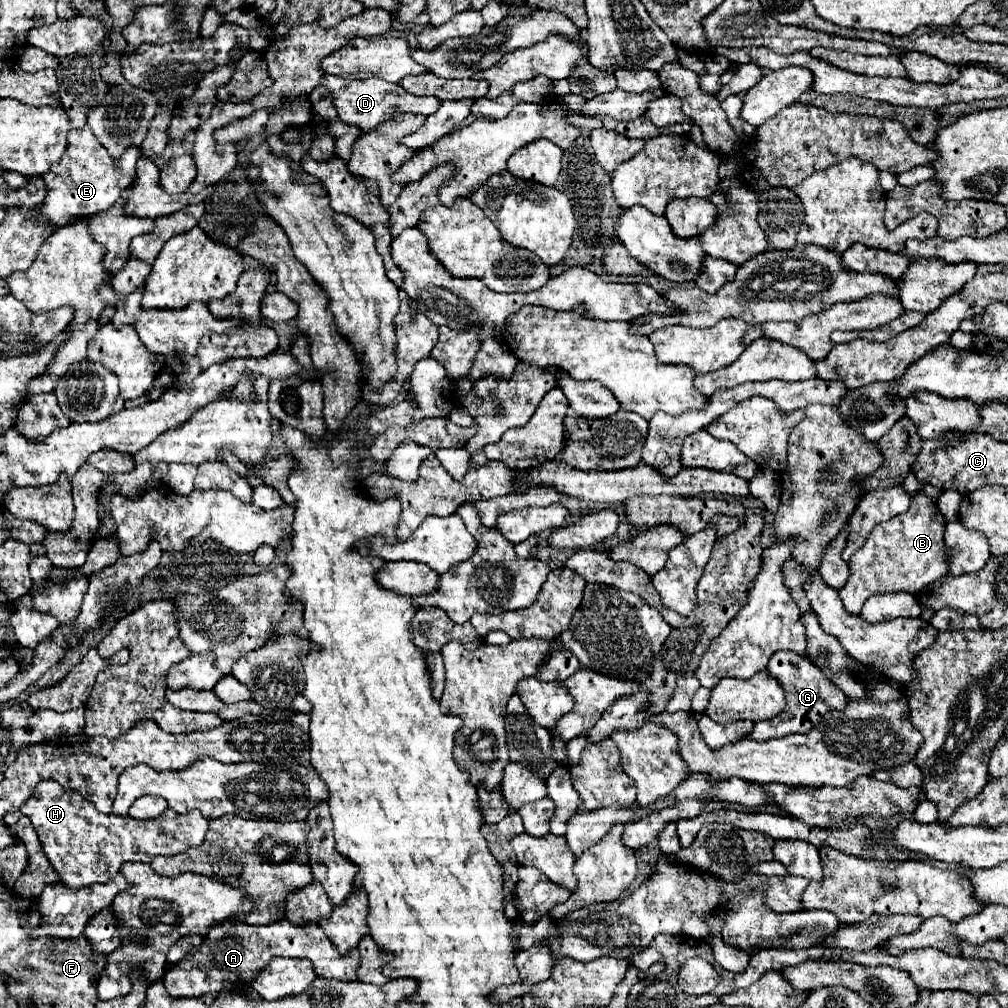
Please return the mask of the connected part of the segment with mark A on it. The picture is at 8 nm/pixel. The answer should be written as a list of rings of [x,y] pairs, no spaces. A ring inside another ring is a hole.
[[[225,920],[211,928],[195,954],[187,954],[187,958],[181,958],[177,964],[169,964],[165,968],[163,984],[173,998],[199,998],[209,992],[241,990],[243,986],[251,984],[255,974],[275,956],[307,958],[313,964],[315,976],[319,978],[335,978],[345,982],[357,978],[355,972],[359,966],[359,950],[339,956],[331,946],[331,940],[317,924],[293,926],[287,920],[281,920],[269,926],[251,926],[245,922]]]

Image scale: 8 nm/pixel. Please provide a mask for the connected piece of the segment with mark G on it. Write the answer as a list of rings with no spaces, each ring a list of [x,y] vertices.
[[[775,652],[773,658],[769,660],[767,670],[783,686],[787,698],[787,710],[783,710],[783,714],[777,714],[771,720],[757,722],[755,730],[749,734],[749,738],[753,740],[769,740],[787,734],[809,732],[811,726],[815,726],[827,710],[835,710],[835,708],[841,710],[847,704],[847,696],[835,684],[831,684],[821,670],[809,658],[799,658],[795,652]]]

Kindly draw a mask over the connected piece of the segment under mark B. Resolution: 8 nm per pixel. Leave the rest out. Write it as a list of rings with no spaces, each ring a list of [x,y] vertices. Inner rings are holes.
[[[923,492],[913,496],[907,512],[875,526],[865,544],[851,556],[851,576],[845,588],[839,590],[839,596],[847,606],[847,612],[859,614],[865,600],[873,594],[917,594],[929,582],[947,576],[947,550],[943,550],[943,532],[945,520],[937,508],[937,502],[933,502]]]

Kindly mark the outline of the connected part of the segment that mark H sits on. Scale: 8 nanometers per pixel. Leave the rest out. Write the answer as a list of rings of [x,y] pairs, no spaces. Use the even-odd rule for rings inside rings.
[[[39,782],[31,798],[21,806],[31,820],[41,846],[53,864],[61,882],[69,888],[85,888],[95,882],[113,878],[125,862],[151,862],[155,856],[175,856],[199,846],[207,834],[207,820],[199,810],[175,814],[165,810],[151,820],[135,820],[131,816],[101,814],[95,806],[73,790],[63,790],[57,782]]]

